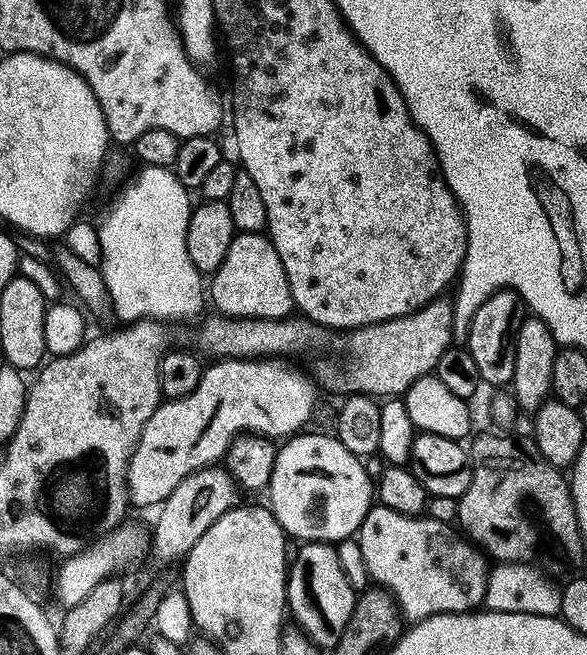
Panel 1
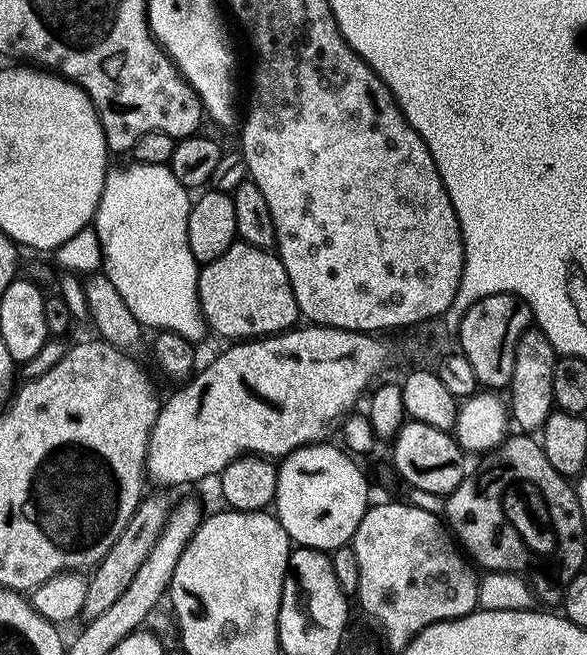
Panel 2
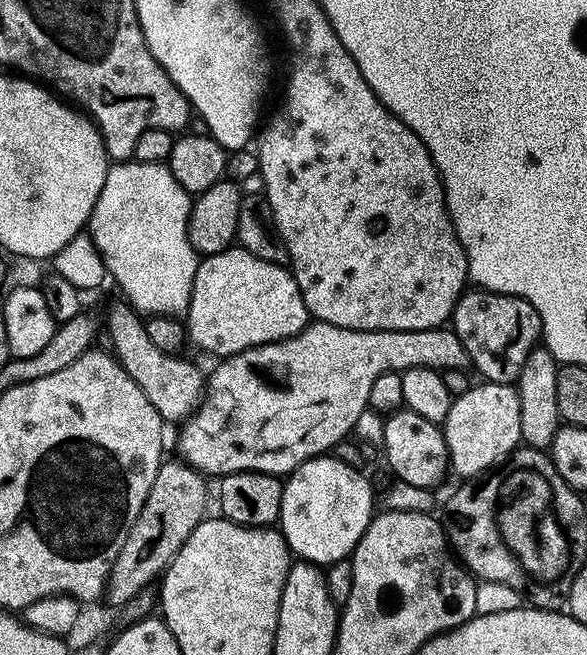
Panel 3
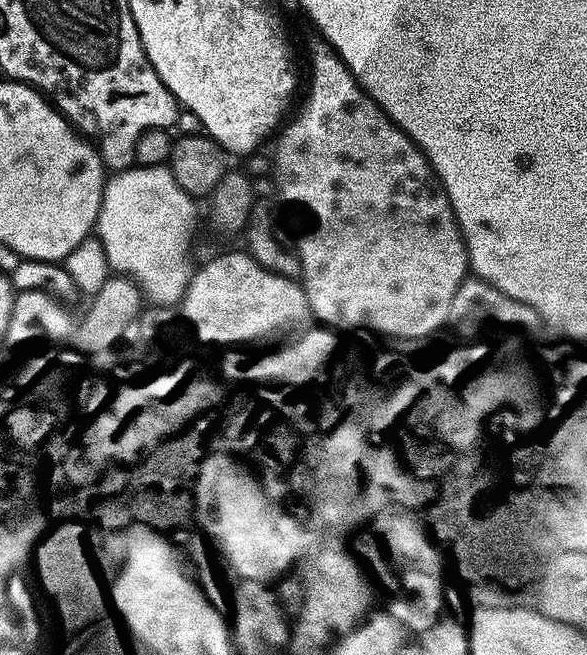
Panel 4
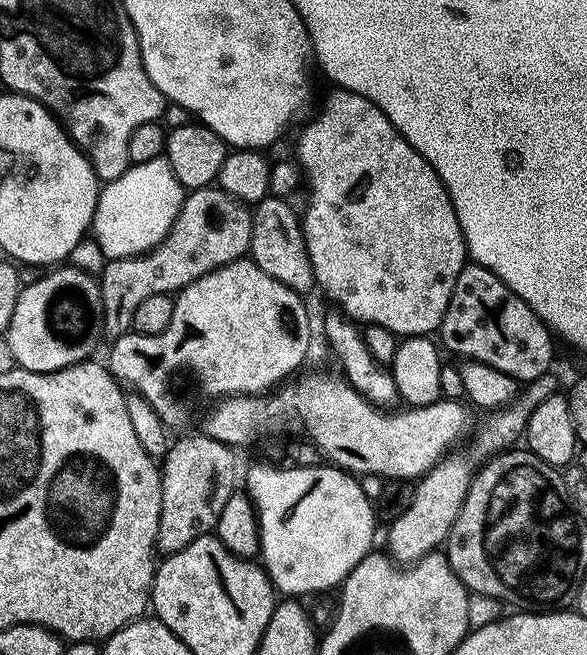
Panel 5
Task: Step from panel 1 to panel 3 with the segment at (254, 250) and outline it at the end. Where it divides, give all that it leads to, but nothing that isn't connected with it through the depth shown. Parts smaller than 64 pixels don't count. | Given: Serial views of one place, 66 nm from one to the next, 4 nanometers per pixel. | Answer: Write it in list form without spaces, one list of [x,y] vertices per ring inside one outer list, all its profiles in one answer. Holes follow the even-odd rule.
[[[233,246],[199,261],[194,274],[192,297],[186,313],[186,336],[204,352],[213,352],[216,358],[227,358],[248,348],[259,348],[261,344],[274,344],[278,340],[289,340],[310,323],[308,307],[298,290],[298,282],[285,265],[266,262],[250,254],[250,250]]]

